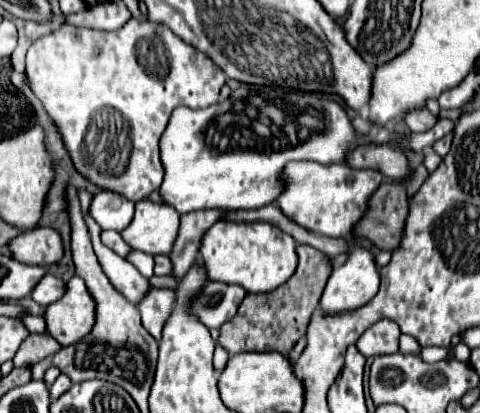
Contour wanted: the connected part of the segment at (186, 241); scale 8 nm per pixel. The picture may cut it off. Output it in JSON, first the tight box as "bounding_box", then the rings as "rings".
{"bounding_box":[170,210,222,280],"rings":[[[198,210],[182,216],[178,238],[170,252],[170,262],[174,264],[172,276],[176,280],[182,280],[182,276],[186,276],[186,272],[190,270],[190,264],[194,264],[198,256],[200,238],[214,222],[220,220],[220,216],[222,216],[220,210],[202,210],[202,212]]]}

